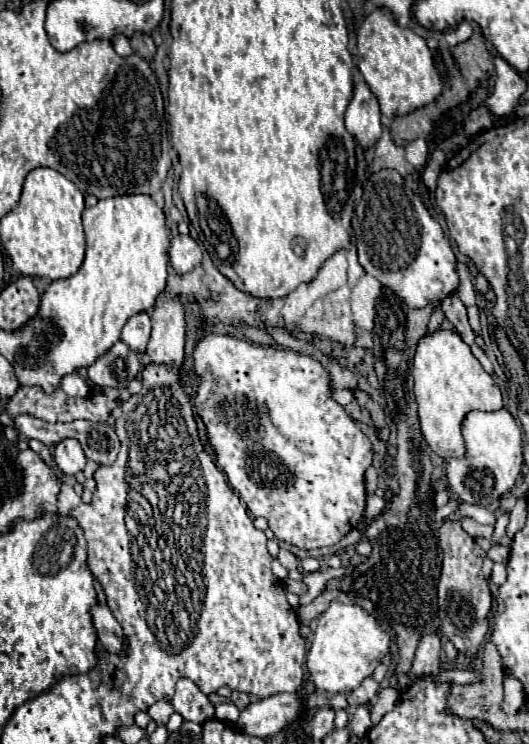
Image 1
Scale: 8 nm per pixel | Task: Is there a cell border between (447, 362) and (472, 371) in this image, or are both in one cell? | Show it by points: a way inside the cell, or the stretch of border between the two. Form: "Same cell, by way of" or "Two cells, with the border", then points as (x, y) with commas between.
Same cell, by way of (460, 364)

